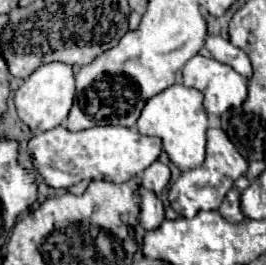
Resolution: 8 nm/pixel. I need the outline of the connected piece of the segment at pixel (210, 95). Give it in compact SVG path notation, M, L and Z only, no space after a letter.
M195 54L183 66L183 86L203 92L205 108L209 114L221 116L231 106L243 104L247 98L247 78L231 66Z

